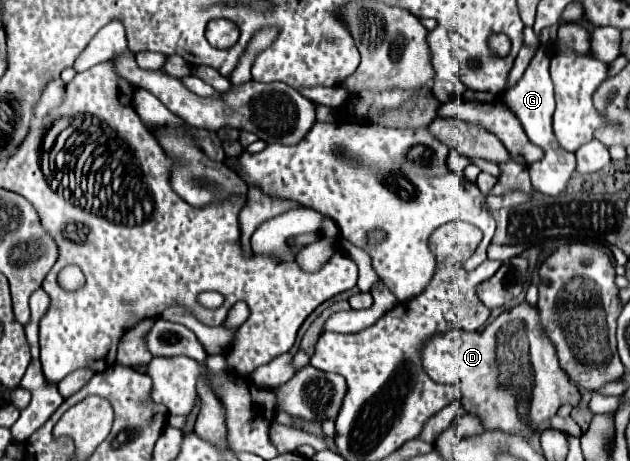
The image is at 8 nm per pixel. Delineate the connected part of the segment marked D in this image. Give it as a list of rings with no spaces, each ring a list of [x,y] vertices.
[[[527,303],[501,313],[483,331],[452,329],[445,335],[435,335],[425,345],[423,367],[433,381],[461,389],[461,405],[467,413],[479,415],[485,431],[505,431],[525,441],[531,439],[533,431],[541,431],[541,425],[563,403],[579,403],[577,385],[561,371],[553,345],[541,333],[537,309]]]

